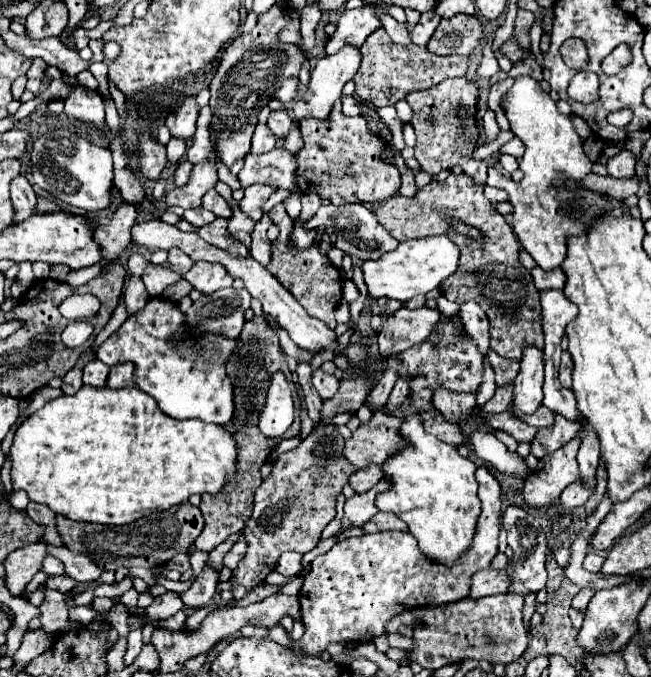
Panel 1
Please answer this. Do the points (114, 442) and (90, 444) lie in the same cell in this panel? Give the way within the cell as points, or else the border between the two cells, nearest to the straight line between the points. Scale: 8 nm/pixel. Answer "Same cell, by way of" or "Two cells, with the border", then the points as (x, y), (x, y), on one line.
Same cell, by way of (96, 442)

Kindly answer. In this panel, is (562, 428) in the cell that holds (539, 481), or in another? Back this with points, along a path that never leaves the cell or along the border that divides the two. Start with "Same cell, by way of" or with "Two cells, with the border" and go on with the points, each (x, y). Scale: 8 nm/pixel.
Two cells, with the border (539, 460), (544, 459), (545, 455), (553, 453), (553, 451), (558, 451), (578, 434)

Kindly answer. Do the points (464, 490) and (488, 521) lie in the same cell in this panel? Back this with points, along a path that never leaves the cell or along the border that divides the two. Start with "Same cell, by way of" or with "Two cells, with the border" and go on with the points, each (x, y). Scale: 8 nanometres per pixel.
Two cells, with the border (465, 553), (473, 544), (479, 515), (481, 515), (482, 511), (482, 503), (478, 496), (479, 484), (476, 480), (479, 464)

